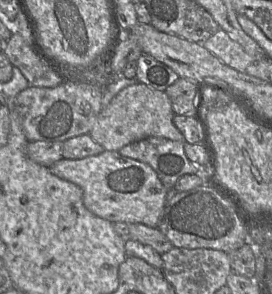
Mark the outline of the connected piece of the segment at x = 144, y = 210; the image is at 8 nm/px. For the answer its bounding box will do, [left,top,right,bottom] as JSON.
[49,150,169,228]

